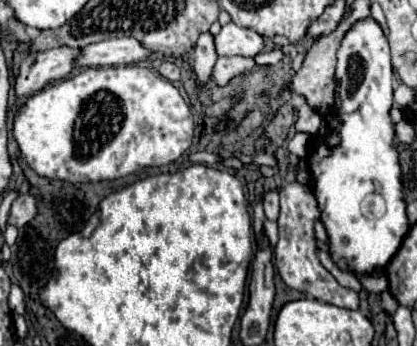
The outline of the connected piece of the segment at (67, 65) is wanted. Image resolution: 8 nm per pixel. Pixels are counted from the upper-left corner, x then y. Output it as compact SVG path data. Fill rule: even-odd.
M56 47L50 51L32 53L20 67L16 79L16 95L28 97L56 81L70 77L78 55L82 55L82 49L74 47Z

